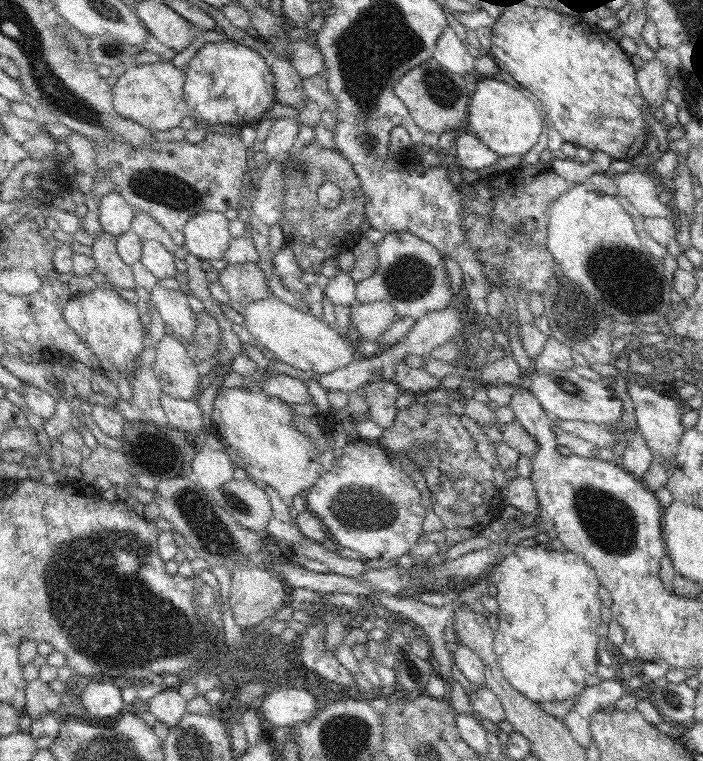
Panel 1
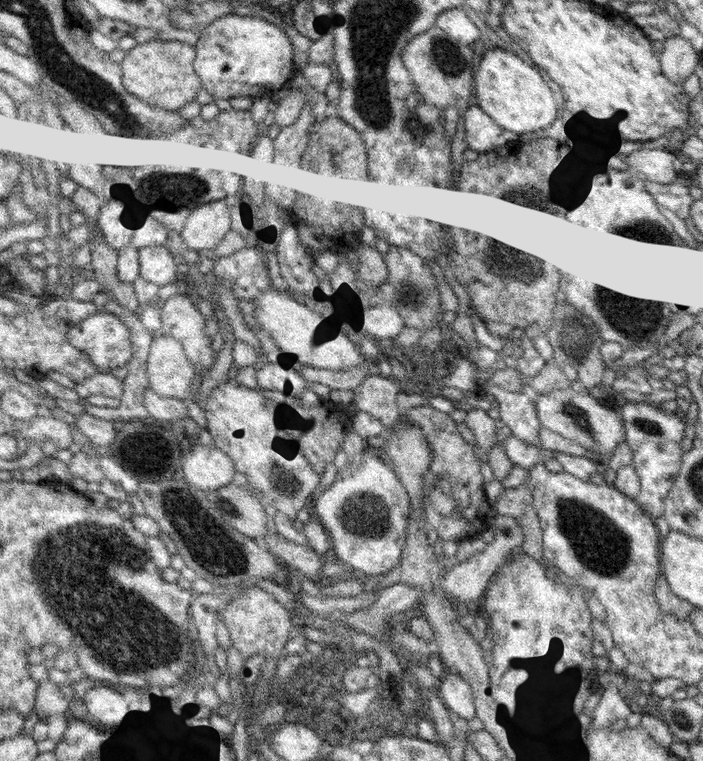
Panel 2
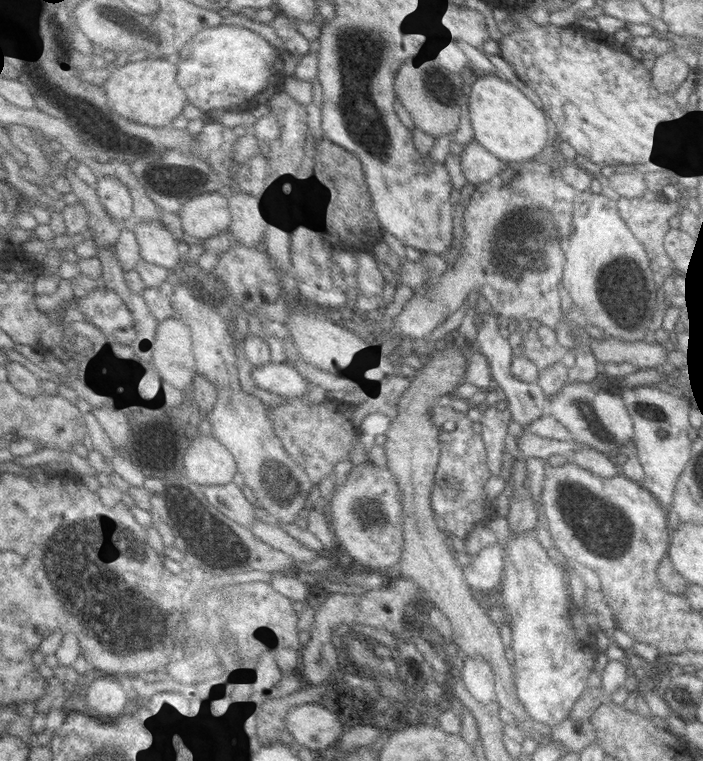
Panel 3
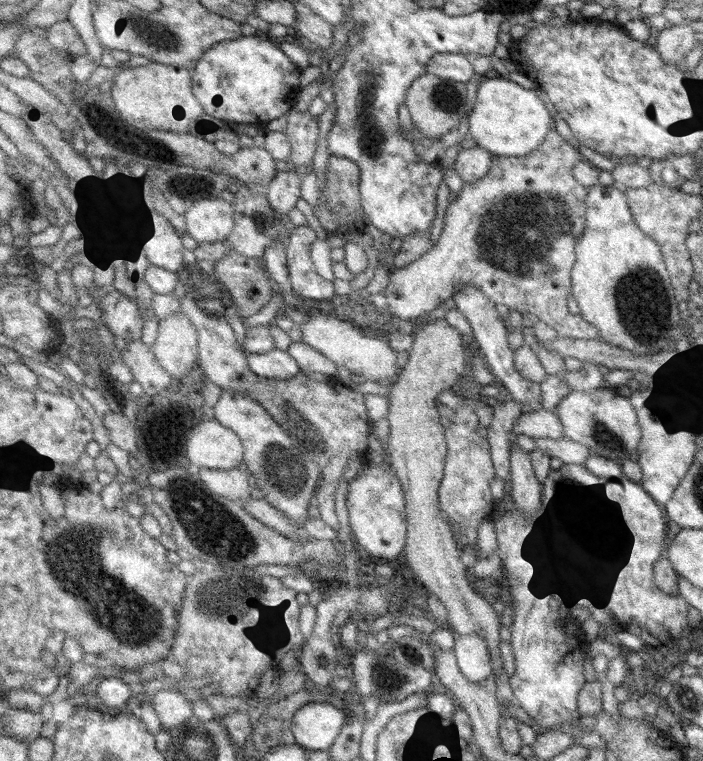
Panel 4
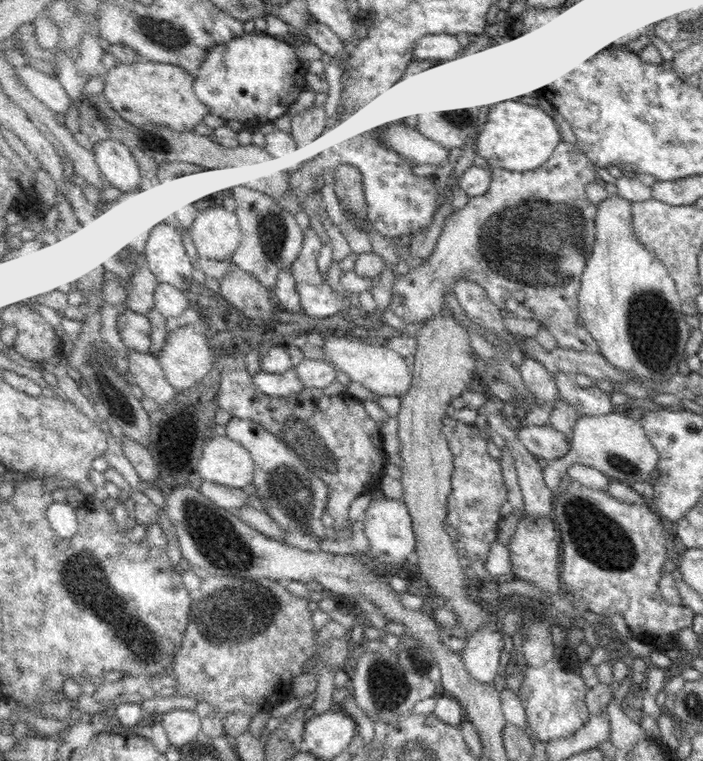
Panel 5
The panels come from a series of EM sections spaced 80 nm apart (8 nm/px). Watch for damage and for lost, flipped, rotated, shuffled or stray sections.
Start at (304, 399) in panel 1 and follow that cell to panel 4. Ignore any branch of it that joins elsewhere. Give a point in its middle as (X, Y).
(279, 364)

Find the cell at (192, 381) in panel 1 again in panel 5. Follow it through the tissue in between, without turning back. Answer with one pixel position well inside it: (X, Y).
(188, 357)

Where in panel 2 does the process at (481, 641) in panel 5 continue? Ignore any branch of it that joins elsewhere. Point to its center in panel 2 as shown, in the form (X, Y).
(455, 693)

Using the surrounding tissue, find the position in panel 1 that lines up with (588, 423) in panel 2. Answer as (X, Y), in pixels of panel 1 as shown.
(596, 406)

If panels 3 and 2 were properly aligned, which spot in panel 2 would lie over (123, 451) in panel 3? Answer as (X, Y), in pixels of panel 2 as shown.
(116, 457)

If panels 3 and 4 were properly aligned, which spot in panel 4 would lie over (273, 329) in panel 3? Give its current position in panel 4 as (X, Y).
(270, 323)

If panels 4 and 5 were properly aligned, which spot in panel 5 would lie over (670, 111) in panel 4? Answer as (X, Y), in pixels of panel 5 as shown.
(679, 131)

